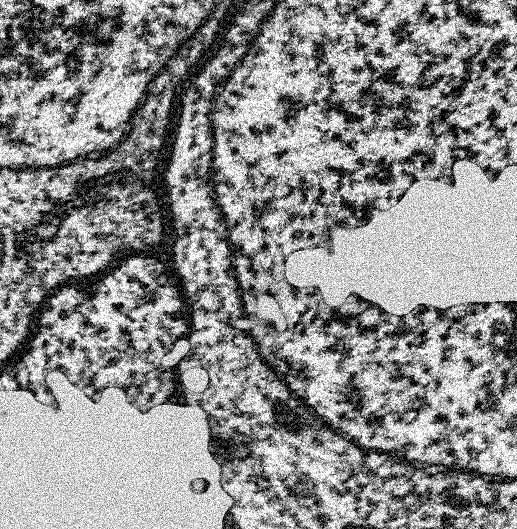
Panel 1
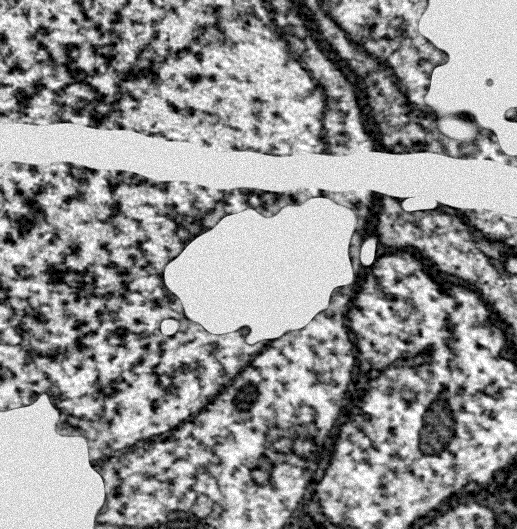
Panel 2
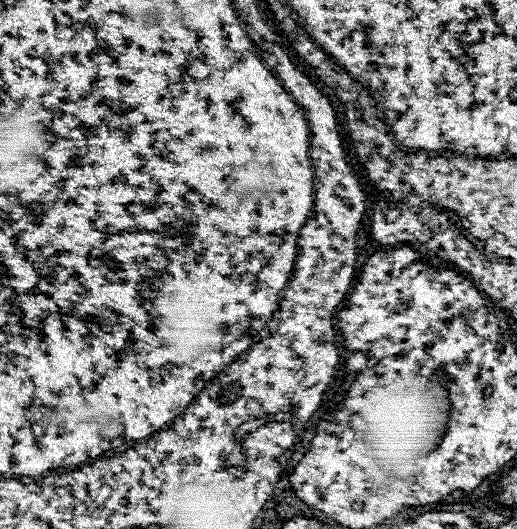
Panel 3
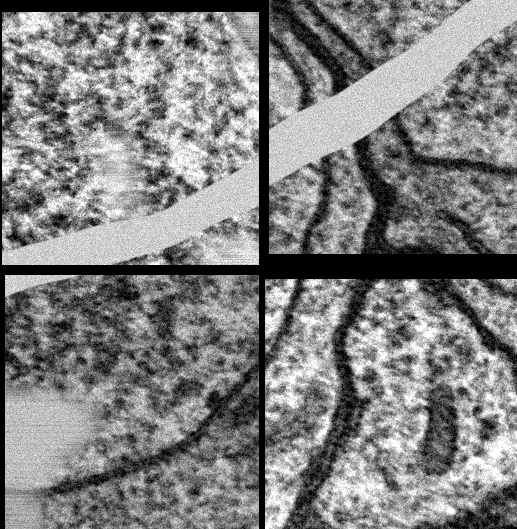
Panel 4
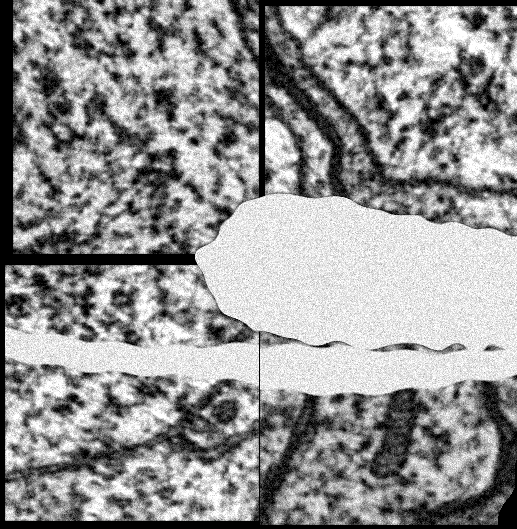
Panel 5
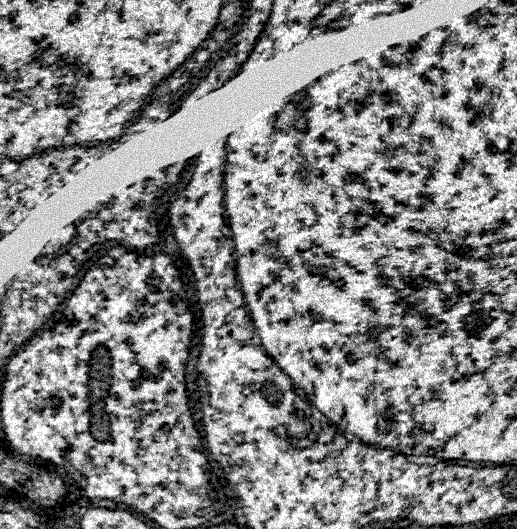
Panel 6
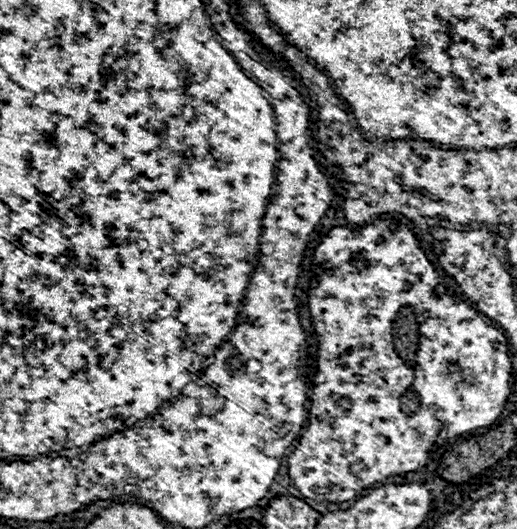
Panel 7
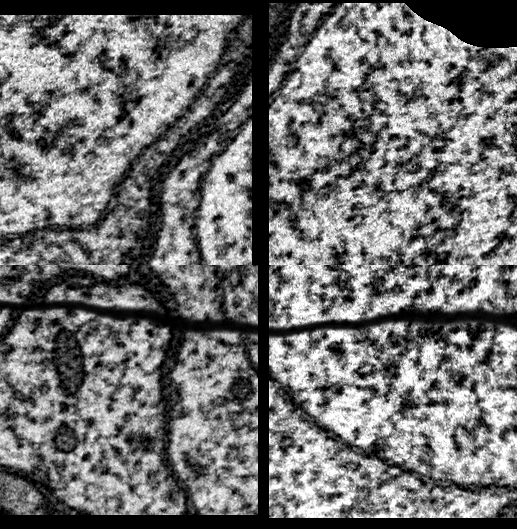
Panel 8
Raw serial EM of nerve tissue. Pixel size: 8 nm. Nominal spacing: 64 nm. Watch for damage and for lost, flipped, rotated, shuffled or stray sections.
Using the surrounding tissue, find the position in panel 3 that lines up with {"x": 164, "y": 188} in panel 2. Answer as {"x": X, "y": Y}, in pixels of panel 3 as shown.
{"x": 152, "y": 187}

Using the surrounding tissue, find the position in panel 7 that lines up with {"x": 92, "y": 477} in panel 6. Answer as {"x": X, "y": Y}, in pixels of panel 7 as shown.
{"x": 419, "y": 453}

